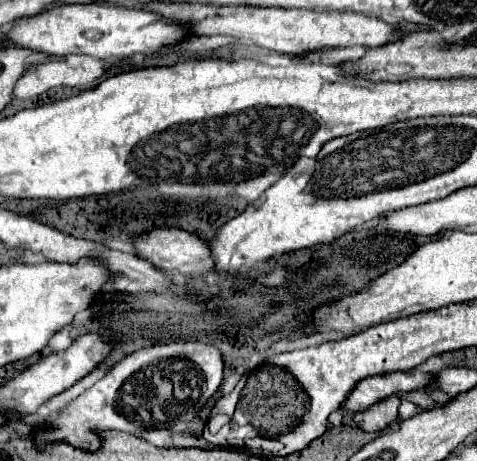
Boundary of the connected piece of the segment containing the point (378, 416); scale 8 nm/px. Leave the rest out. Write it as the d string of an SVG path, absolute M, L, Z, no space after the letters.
M388 396L386 400L372 404L368 410L356 412L354 422L366 432L380 432L398 418L398 406L400 406L400 398Z

